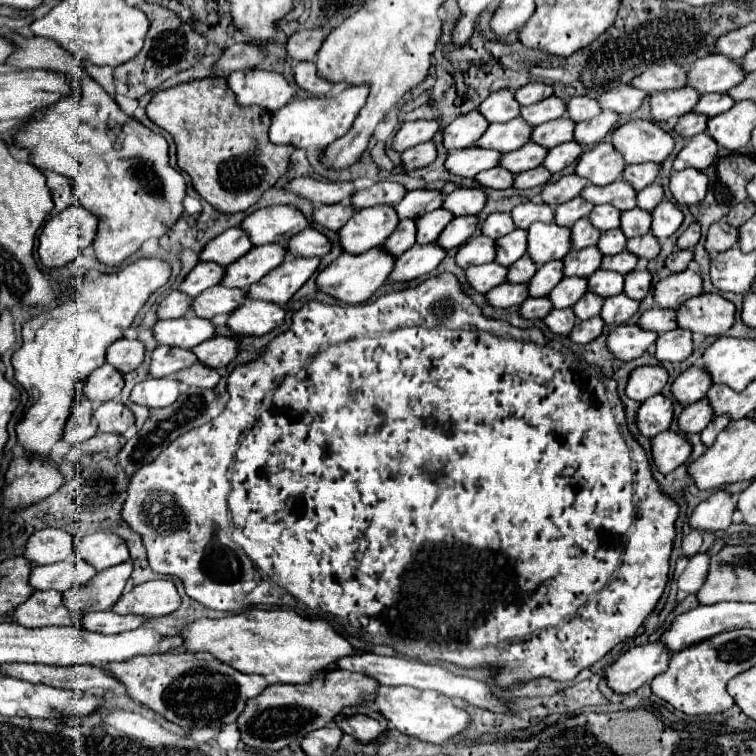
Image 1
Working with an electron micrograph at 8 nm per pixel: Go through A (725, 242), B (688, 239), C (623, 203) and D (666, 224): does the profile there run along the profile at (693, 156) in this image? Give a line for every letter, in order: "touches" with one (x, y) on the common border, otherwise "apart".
A: apart
B: apart
C: apart
D: apart

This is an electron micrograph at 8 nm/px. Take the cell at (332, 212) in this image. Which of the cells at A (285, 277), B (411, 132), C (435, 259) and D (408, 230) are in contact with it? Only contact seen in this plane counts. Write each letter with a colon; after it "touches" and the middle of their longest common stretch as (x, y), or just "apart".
A: apart
B: apart
C: apart
D: apart

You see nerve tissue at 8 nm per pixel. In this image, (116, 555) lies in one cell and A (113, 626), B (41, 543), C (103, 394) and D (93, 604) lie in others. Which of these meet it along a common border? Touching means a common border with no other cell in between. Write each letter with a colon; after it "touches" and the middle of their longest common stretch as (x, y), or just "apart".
A: apart
B: touches (74, 548)
C: apart
D: touches (114, 566)

